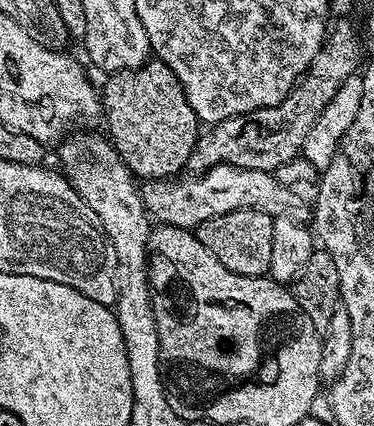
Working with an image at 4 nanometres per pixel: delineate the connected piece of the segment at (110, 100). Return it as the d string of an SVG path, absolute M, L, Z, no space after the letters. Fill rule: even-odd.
M149 58L140 68L113 72L104 80L101 103L102 119L107 120L106 135L132 177L143 182L178 177L199 141L201 121L193 114L193 106L189 106L173 70L165 62Z

